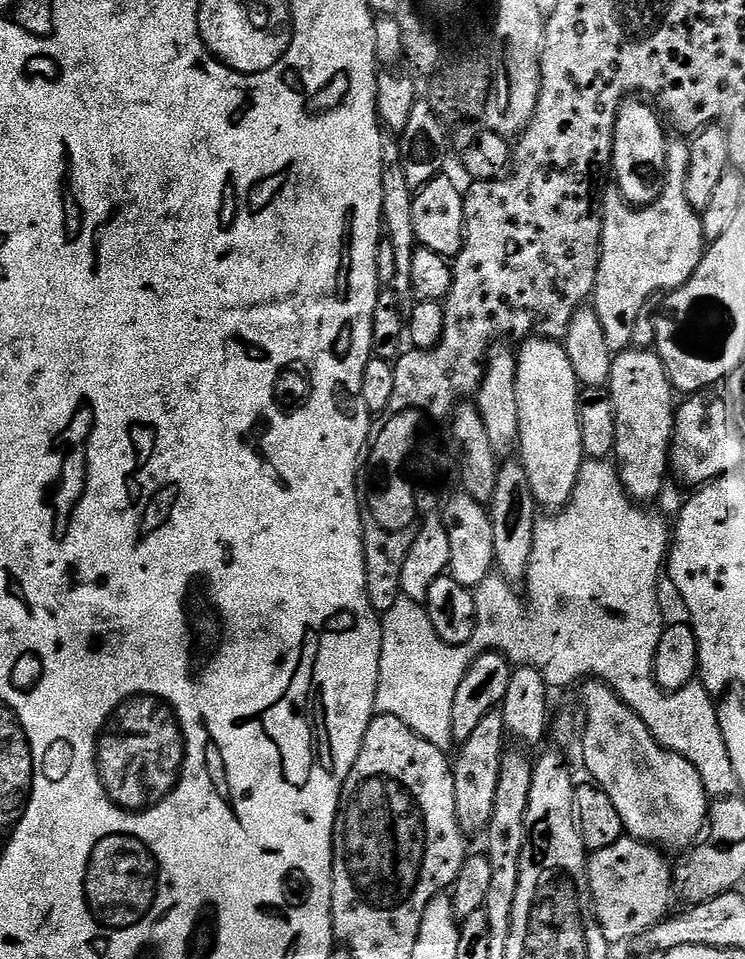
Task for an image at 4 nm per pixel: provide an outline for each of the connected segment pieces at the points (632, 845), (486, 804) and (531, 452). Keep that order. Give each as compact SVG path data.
M631 838L589 855L588 885L592 891L592 906L609 942L635 941L646 930L673 915L675 904L678 904L678 889L674 883L673 865L670 860L668 864L664 856L667 855L655 844Z
M497 710L486 714L486 718L478 722L474 734L462 741L459 745L460 753L454 756L454 802L456 816L460 819L460 829L465 834L483 833L494 814L494 794L498 794L500 767L506 751L504 740L506 741L504 713Z
M536 334L525 339L521 344L524 345L516 352L516 389L520 427L518 459L526 470L526 478L530 478L530 490L537 505L544 510L560 510L572 499L580 467L584 465L586 459L580 425L582 385L574 374L574 366L570 366L570 358L561 341L547 340L546 337Z

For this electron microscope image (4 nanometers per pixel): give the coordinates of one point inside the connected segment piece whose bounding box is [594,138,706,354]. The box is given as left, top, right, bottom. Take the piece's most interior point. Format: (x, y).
(656, 247)

